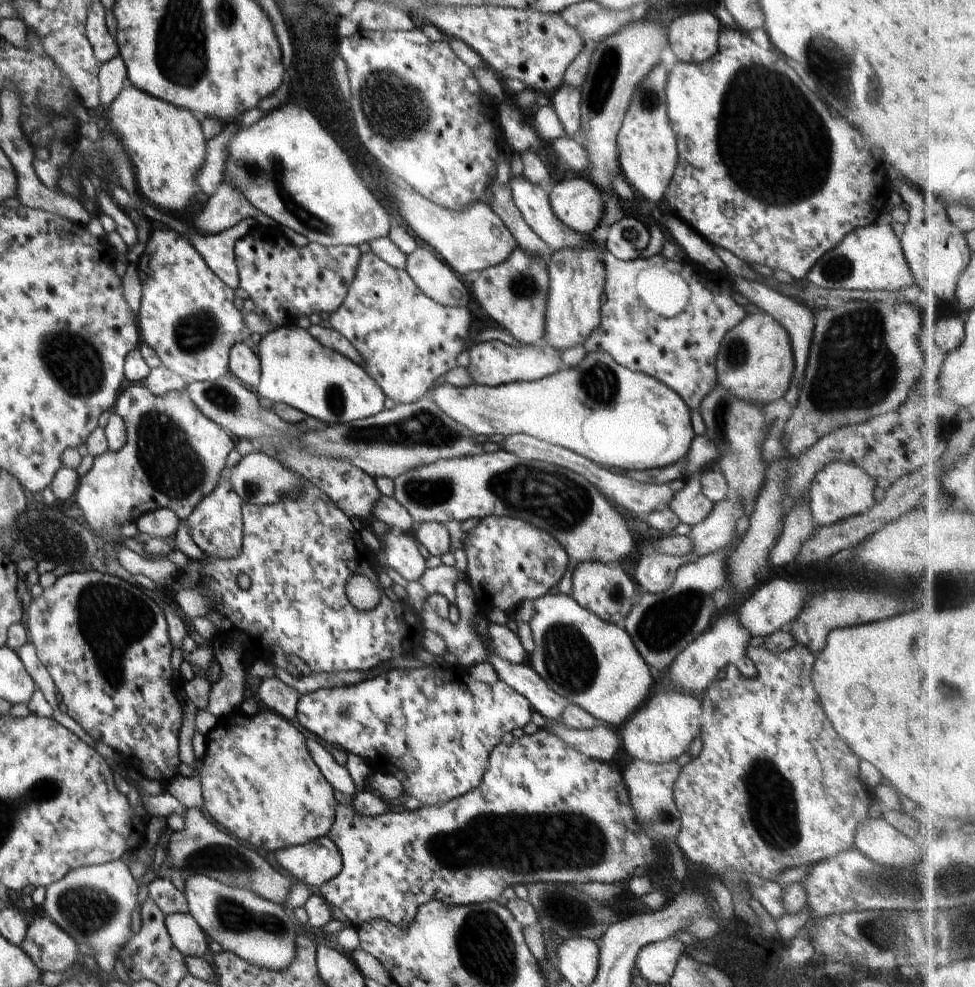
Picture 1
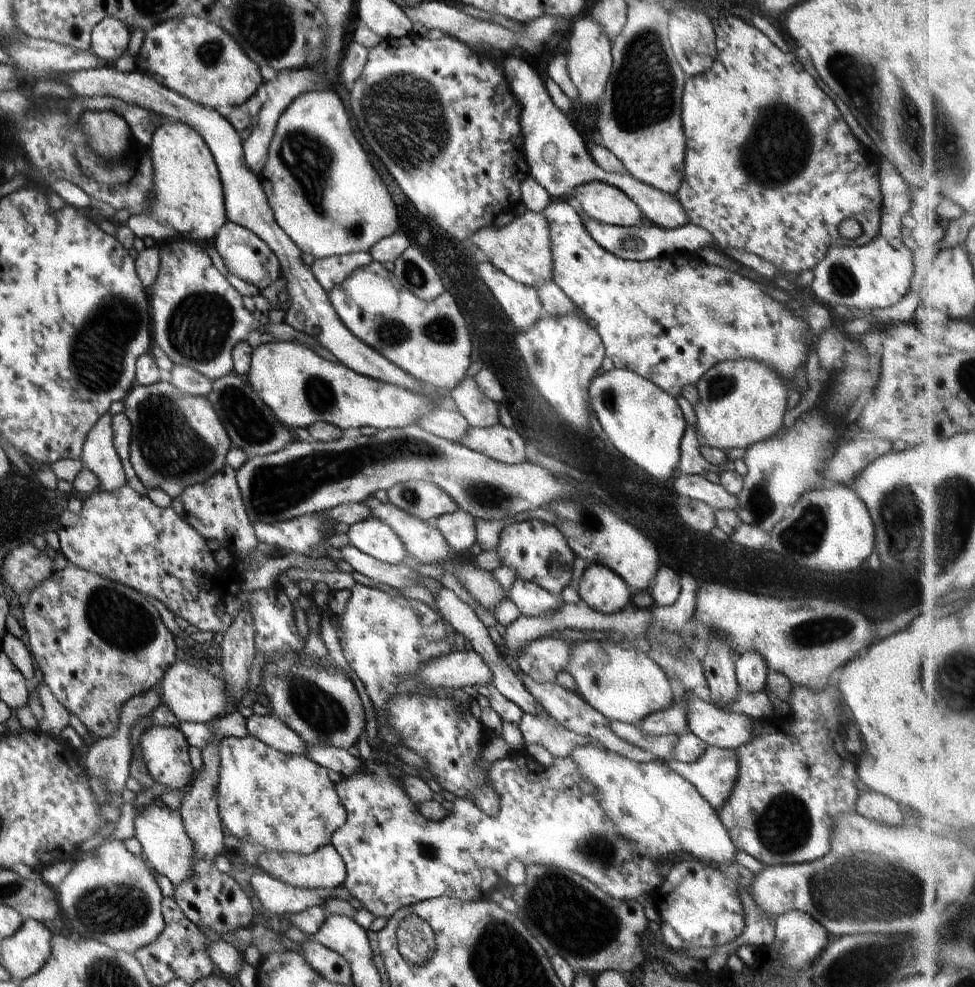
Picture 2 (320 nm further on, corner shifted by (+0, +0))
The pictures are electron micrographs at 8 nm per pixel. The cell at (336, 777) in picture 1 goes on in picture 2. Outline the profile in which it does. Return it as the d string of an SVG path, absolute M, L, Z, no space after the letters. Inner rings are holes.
M252 715L245 720L249 735L258 738L267 746L280 750L285 754L300 755L306 754L307 743L291 730L284 722L281 722L276 715L261 716Z

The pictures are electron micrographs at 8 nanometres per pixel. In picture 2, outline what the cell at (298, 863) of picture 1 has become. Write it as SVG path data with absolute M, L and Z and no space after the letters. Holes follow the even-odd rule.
M243 841L242 855L245 855L247 862L255 865L257 869L293 888L302 890L332 890L332 888L343 886L346 881L344 862L342 862L340 854L336 852L331 844L318 848L312 854L298 854L270 851L258 846L248 845Z

